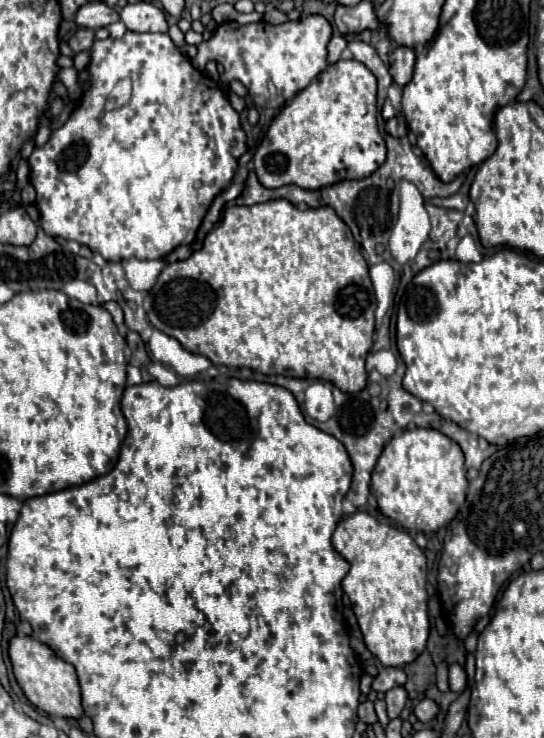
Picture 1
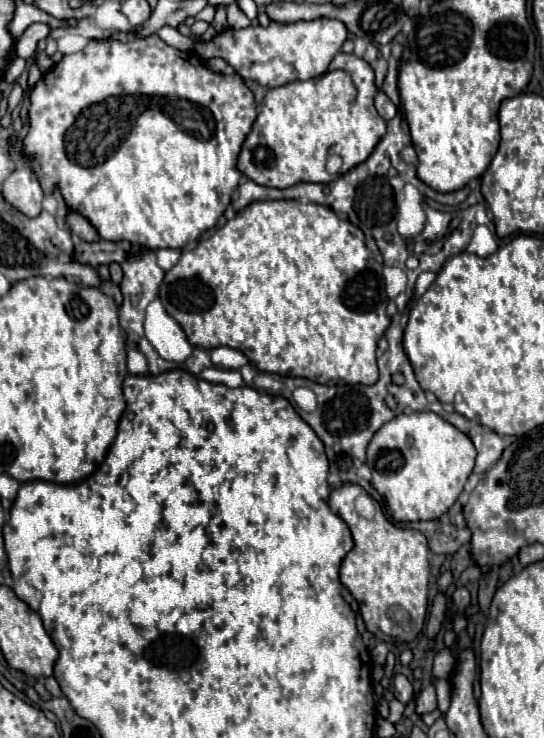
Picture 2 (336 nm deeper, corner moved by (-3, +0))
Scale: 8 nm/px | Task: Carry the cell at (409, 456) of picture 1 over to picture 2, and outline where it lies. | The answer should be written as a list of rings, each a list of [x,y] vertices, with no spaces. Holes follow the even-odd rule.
[[[413,412],[413,414],[399,414],[397,418],[381,426],[381,430],[377,430],[367,448],[367,466],[371,468],[373,474],[371,484],[385,498],[393,520],[419,522],[419,520],[437,520],[455,504],[473,470],[475,454],[477,452],[473,442],[453,424],[449,424],[447,420],[443,420],[433,412]]]

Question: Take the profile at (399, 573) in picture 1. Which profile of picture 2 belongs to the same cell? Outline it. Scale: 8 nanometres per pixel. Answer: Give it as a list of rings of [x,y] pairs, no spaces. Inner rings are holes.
[[[343,484],[331,490],[329,506],[349,526],[355,546],[341,564],[341,582],[353,594],[361,606],[365,626],[377,638],[413,640],[425,624],[427,616],[427,592],[429,592],[429,546],[427,538],[419,530],[405,530],[393,526],[379,510],[373,520],[361,518],[355,512],[355,498],[365,490],[359,484]]]

